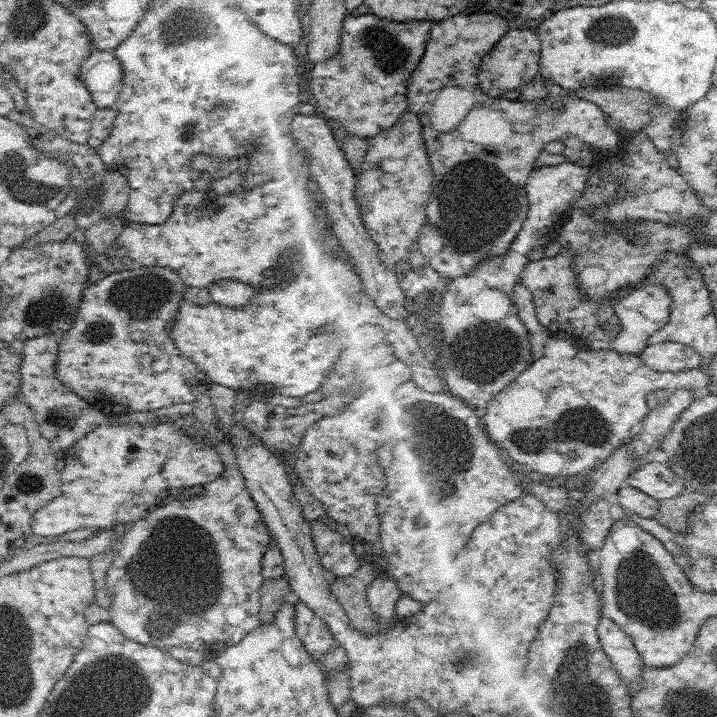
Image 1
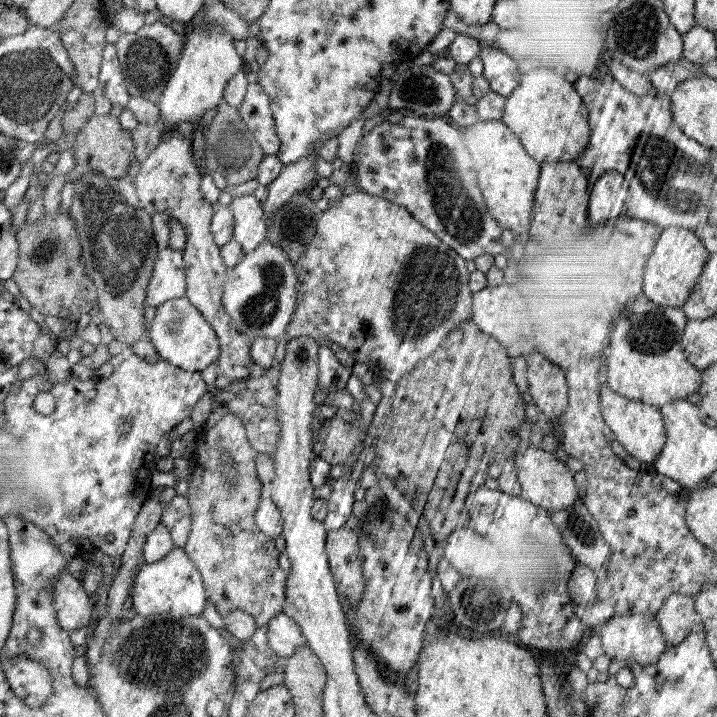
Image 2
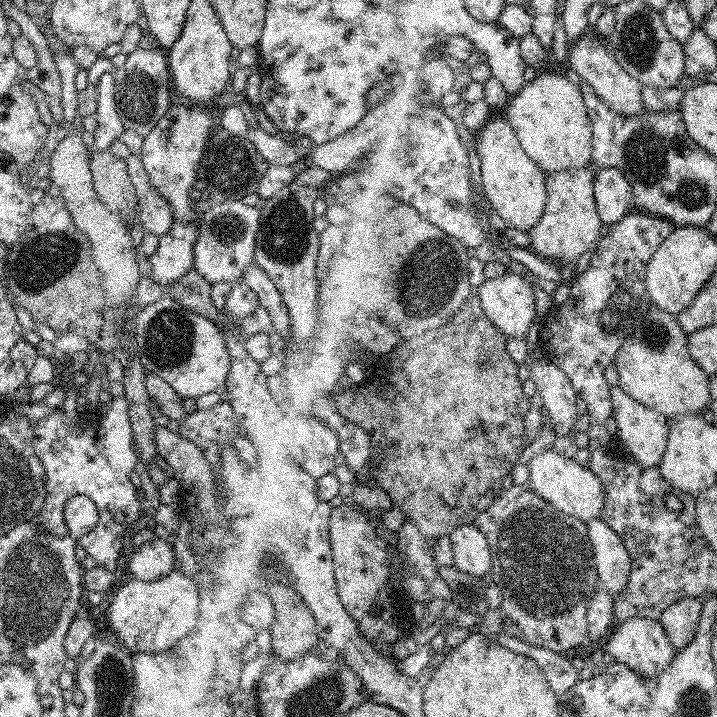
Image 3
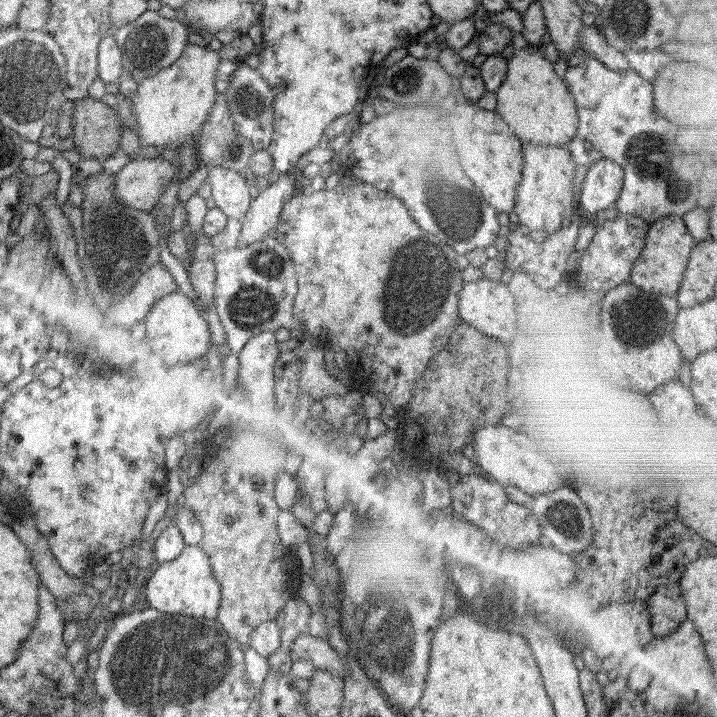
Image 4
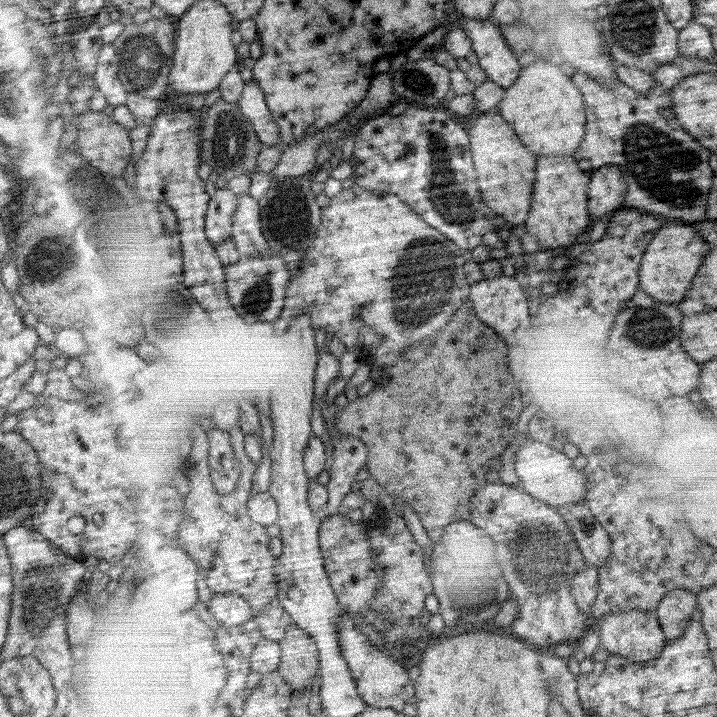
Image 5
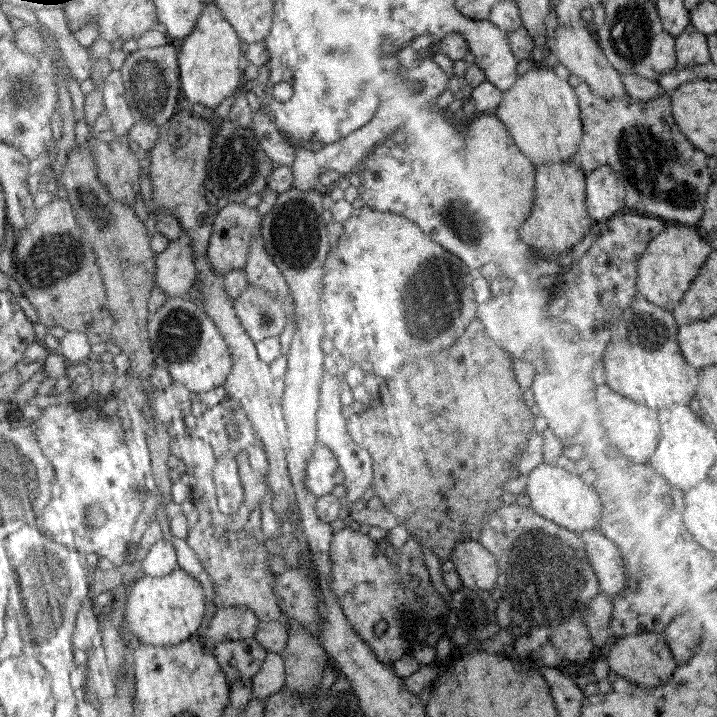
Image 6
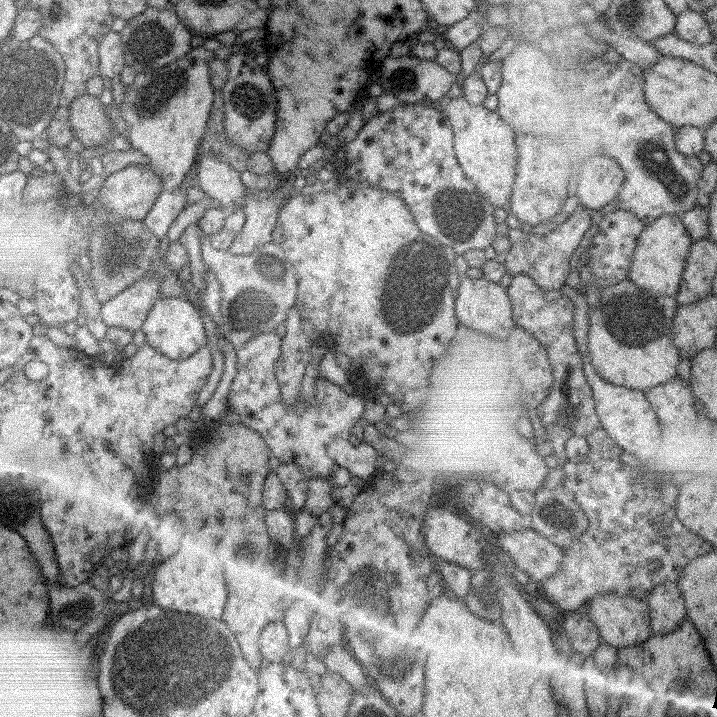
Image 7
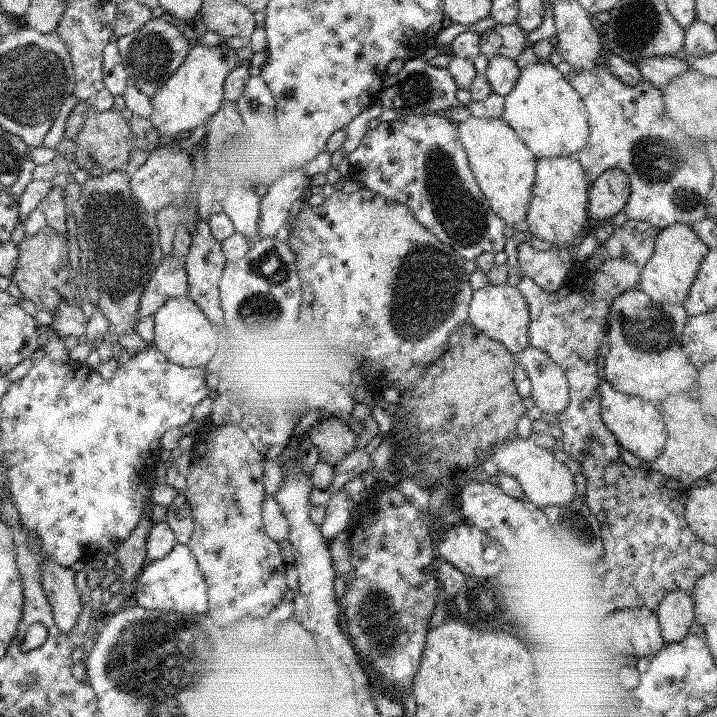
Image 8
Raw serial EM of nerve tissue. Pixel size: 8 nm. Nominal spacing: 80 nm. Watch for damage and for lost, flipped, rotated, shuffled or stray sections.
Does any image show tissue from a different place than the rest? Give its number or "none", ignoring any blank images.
1

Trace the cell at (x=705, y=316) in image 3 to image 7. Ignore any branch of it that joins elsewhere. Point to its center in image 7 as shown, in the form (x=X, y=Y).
(x=704, y=258)

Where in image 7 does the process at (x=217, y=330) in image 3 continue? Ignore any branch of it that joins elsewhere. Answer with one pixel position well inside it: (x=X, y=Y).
(x=174, y=326)

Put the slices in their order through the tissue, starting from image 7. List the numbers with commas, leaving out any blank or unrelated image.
7, 4, 8, 2, 5, 6, 3

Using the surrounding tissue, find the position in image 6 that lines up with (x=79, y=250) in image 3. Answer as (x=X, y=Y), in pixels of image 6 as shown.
(x=87, y=250)

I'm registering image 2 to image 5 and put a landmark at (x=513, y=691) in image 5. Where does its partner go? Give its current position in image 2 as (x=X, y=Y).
(x=516, y=700)

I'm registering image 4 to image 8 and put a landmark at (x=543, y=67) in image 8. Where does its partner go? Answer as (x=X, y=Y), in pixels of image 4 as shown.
(x=535, y=63)

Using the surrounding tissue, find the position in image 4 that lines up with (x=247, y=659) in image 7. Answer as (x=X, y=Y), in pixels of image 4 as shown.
(x=246, y=660)

